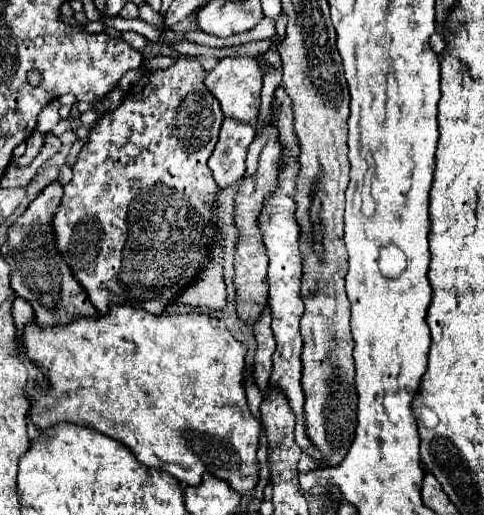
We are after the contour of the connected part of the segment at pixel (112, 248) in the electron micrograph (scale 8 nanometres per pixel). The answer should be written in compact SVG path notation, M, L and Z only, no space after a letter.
M188 57L176 59L176 63L168 69L144 73L130 87L130 91L124 97L122 105L114 113L106 113L104 117L100 117L96 127L90 131L88 143L82 147L82 151L80 151L80 155L78 155L74 167L72 167L72 171L74 171L72 181L68 185L64 185L62 203L58 207L58 213L54 215L54 231L56 231L58 249L60 249L62 257L66 259L66 263L70 265L74 277L88 291L88 297L90 297L92 305L102 315L108 313L110 305L118 305L118 303L124 303L124 305L130 305L130 307L136 307L136 309L146 309L146 311L158 315L186 289L186 285L196 281L198 273L208 263L208 243L216 235L214 203L216 203L216 197L220 193L220 187L214 183L206 161L208 161L208 157L210 157L210 153L212 153L212 149L218 141L218 133L220 133L220 125L224 121L224 113L220 109L218 99L204 87L204 77L206 77L206 71L202 69L202 65L194 59L188 59Z

